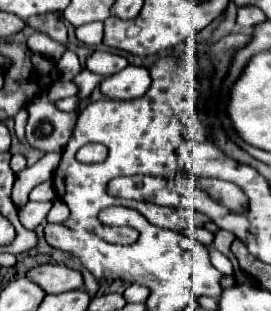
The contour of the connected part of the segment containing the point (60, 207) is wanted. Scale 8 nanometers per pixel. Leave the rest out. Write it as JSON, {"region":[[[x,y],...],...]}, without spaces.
{"region":[[[57,200],[57,202],[53,204],[53,208],[49,210],[49,214],[47,214],[47,222],[57,222],[57,224],[61,224],[61,222],[65,222],[65,218],[69,218],[69,208],[65,206],[65,202]]]}

